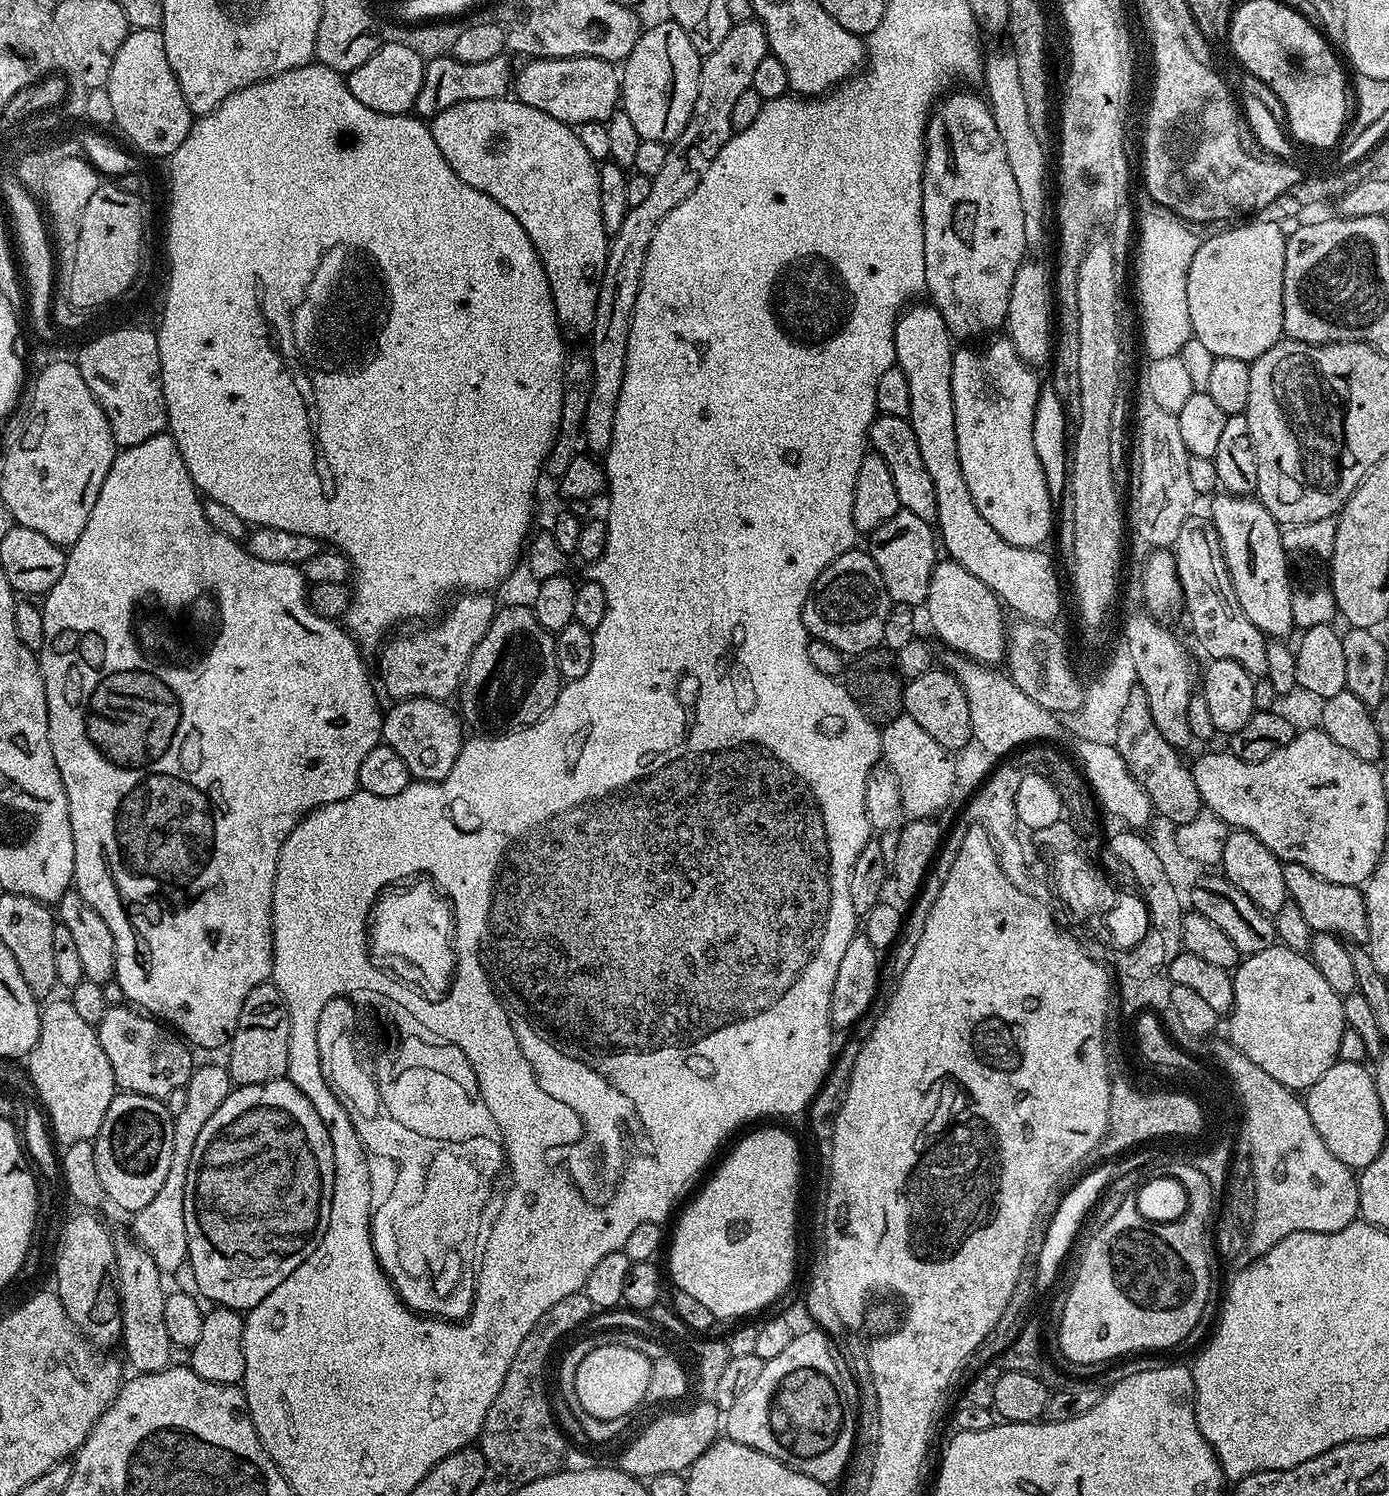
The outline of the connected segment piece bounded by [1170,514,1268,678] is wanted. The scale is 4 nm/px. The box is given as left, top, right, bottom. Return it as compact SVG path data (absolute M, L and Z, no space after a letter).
M1193 514L1186 522L1182 522L1182 530L1178 530L1176 543L1171 545L1171 554L1176 560L1176 569L1180 579L1180 589L1184 595L1183 607L1188 607L1188 620L1192 623L1192 632L1200 643L1200 648L1205 652L1208 660L1229 660L1238 662L1242 670L1246 670L1253 678L1263 677L1266 673L1266 646L1268 640L1264 633L1246 618L1242 606L1238 606L1238 594L1234 594L1234 586L1230 582L1230 574L1226 566L1226 558L1222 554L1220 535L1216 533L1211 519L1207 515Z

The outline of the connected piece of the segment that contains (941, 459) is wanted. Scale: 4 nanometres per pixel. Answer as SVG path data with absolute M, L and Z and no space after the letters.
M925 302L913 303L911 306L905 307L904 311L896 319L894 326L894 350L896 351L895 367L902 370L902 374L906 374L906 383L910 386L910 410L908 411L907 420L911 422L914 430L914 438L918 438L918 450L922 454L922 462L926 466L926 474L930 474L930 482L934 482L934 499L938 501L936 507L935 527L938 529L938 540L946 551L947 559L958 562L962 566L966 566L966 570L970 570L970 574L974 574L974 578L978 578L982 582L986 582L986 586L995 596L1000 597L1005 609L1013 608L1017 613L1017 617L1034 620L1037 622L1052 622L1052 619L1060 612L1060 580L1056 577L1056 564L1050 557L1044 553L1043 547L1038 548L1019 548L1013 544L1007 544L998 534L998 530L994 530L994 526L990 526L990 522L986 522L986 518L982 518L982 514L978 514L978 506L974 506L974 498L970 498L970 489L966 487L966 478L962 478L962 462L958 462L958 430L954 426L954 398L952 397L952 353L954 351L954 337L948 331L946 322L942 318L942 314L931 303Z

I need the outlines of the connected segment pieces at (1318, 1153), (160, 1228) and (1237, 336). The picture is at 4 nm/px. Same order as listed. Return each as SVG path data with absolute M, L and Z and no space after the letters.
M1221 1038L1213 1046L1212 1052L1218 1059L1224 1060L1227 1079L1244 1093L1247 1101L1248 1121L1252 1124L1252 1148L1256 1148L1256 1192L1260 1192L1260 1204L1256 1204L1256 1236L1252 1236L1252 1248L1264 1248L1267 1252L1282 1238L1295 1232L1337 1232L1346 1226L1357 1223L1360 1216L1358 1202L1357 1177L1353 1169L1347 1168L1322 1142L1318 1130L1314 1130L1314 1122L1310 1122L1307 1103L1300 1100L1295 1091L1282 1086L1262 1066L1257 1066L1242 1054L1227 1039Z
M204 1064L193 1067L192 1077L184 1085L186 1090L186 1107L182 1114L174 1118L174 1154L170 1158L170 1174L166 1174L166 1182L162 1182L162 1190L154 1194L154 1202L150 1206L142 1206L140 1212L131 1217L131 1235L156 1259L160 1271L174 1274L188 1259L188 1243L186 1242L186 1218L184 1217L184 1199L186 1198L186 1170L190 1166L190 1154L194 1154L194 1142L198 1134L202 1134L202 1126L210 1119L210 1114L226 1102L234 1085L227 1067L220 1064Z
M1255 219L1225 228L1228 228L1225 232L1209 240L1201 239L1186 278L1186 306L1190 306L1190 326L1194 339L1202 342L1202 346L1206 346L1212 356L1242 358L1251 362L1279 344L1284 336L1282 270L1286 232L1279 224L1258 222Z

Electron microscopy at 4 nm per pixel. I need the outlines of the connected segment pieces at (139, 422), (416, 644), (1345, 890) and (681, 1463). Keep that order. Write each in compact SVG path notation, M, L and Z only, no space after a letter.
M117 332L113 336L105 336L97 340L80 357L80 373L86 378L86 386L94 394L94 398L102 406L106 418L110 422L112 437L121 449L138 446L138 442L146 442L146 438L156 436L168 426L168 409L161 401L160 384L157 381L156 344L152 336L145 332Z
M482 592L457 595L451 601L453 604L447 605L448 613L446 608L443 615L432 622L437 624L432 624L429 628L416 626L413 627L416 628L413 632L397 631L383 641L379 649L380 680L384 683L385 690L392 695L393 701L430 698L448 702L451 701L451 696L453 699L459 693L470 658L497 614L498 604L492 598Z
M1284 864L1282 878L1286 878L1286 890L1291 903L1302 910L1302 918L1311 926L1313 933L1329 932L1345 942L1363 946L1370 930L1366 923L1366 902L1364 893L1357 885L1330 882L1315 876L1306 866Z
M704 1400L688 1410L652 1421L623 1452L618 1466L637 1479L649 1480L660 1473L683 1473L706 1452L722 1430L722 1413L715 1401Z

